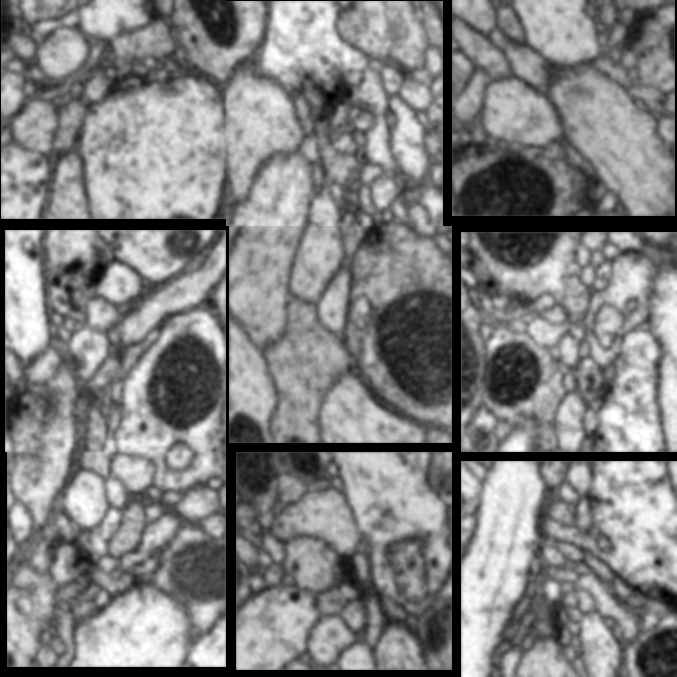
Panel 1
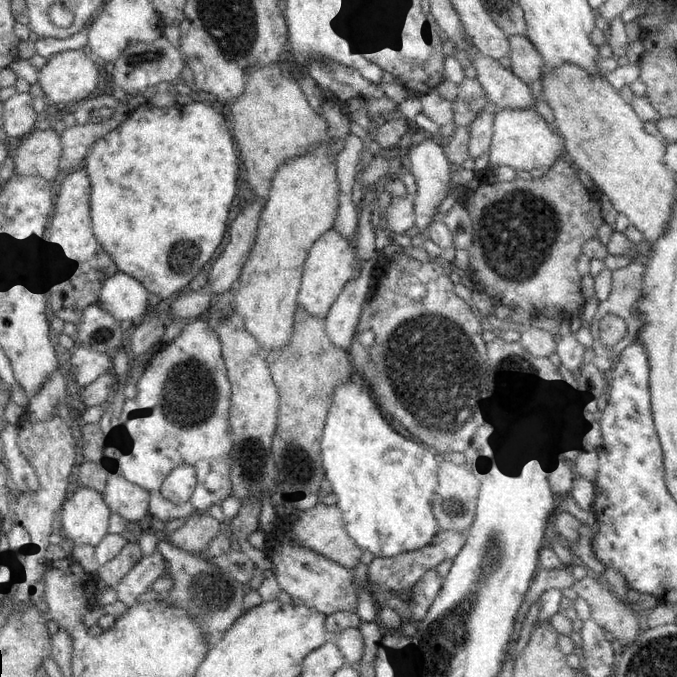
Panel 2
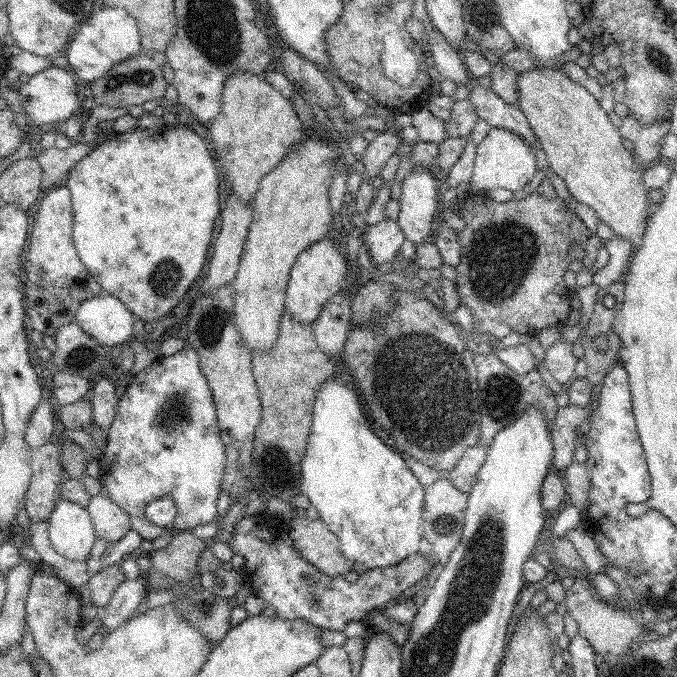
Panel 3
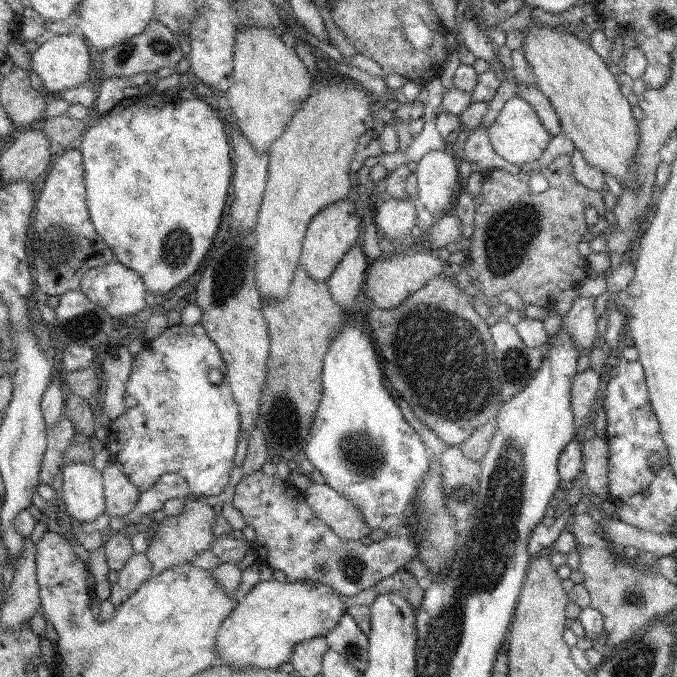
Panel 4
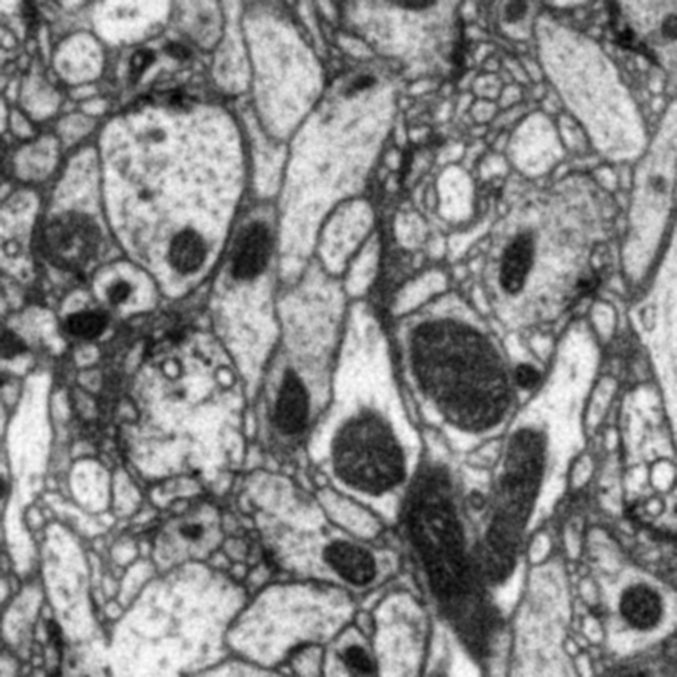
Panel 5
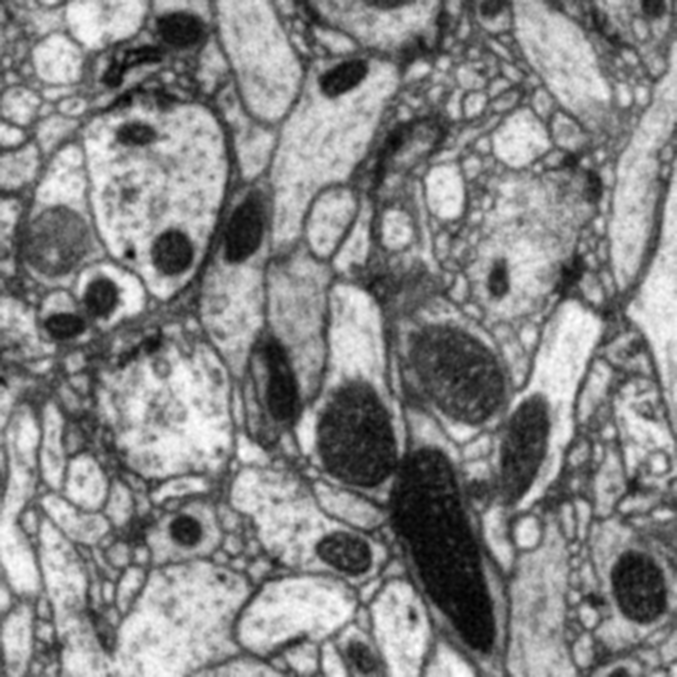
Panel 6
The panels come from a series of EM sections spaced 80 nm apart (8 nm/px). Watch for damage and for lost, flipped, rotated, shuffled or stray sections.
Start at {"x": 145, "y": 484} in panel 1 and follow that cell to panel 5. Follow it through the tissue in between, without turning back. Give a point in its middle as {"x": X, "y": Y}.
{"x": 128, "y": 499}

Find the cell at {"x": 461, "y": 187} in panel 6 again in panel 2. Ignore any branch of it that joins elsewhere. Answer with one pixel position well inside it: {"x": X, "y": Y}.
{"x": 428, "y": 161}

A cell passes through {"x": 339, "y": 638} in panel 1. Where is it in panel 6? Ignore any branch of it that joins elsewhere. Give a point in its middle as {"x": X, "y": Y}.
{"x": 303, "y": 659}

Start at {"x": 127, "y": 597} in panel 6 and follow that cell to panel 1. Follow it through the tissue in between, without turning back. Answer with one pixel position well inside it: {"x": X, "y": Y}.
{"x": 159, "y": 536}

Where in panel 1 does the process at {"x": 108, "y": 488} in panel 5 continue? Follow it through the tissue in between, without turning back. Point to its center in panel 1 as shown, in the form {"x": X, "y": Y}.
{"x": 86, "y": 503}

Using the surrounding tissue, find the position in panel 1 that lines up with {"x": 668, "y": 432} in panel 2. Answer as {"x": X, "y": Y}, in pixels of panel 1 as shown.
{"x": 672, "y": 424}

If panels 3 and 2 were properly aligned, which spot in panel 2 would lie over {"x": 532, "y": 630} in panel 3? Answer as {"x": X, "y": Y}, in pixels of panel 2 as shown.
{"x": 546, "y": 614}

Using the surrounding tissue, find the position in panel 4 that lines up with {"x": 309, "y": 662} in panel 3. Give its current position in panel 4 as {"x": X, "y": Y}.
{"x": 318, "y": 630}

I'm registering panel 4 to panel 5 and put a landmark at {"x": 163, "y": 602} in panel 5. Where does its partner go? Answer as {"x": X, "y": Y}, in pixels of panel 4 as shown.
{"x": 159, "y": 602}

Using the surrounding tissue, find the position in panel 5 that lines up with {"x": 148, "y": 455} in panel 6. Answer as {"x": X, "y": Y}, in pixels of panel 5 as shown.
{"x": 156, "y": 455}

